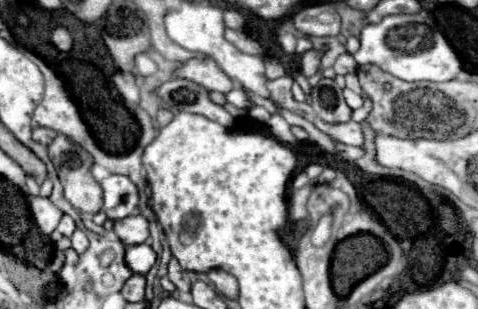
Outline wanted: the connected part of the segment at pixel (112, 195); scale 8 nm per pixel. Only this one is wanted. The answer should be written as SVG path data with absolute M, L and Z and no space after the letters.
M109 176L101 180L101 188L105 194L103 210L107 218L121 220L131 216L139 204L139 188L125 176Z

